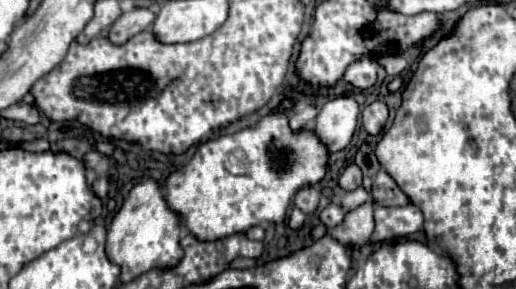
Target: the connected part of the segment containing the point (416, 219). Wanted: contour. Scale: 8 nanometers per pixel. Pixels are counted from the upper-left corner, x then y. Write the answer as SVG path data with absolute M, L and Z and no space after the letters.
M415 205L375 207L375 231L371 241L393 241L423 227L423 213Z

